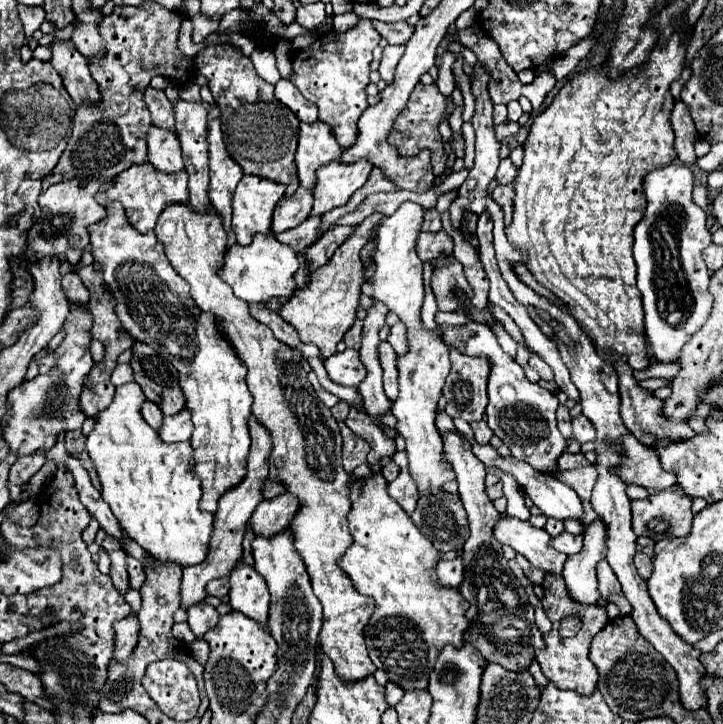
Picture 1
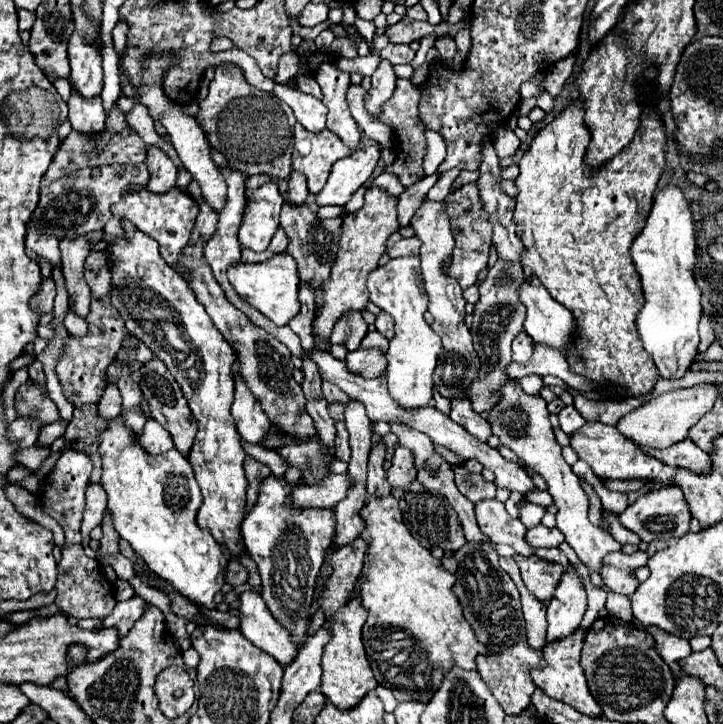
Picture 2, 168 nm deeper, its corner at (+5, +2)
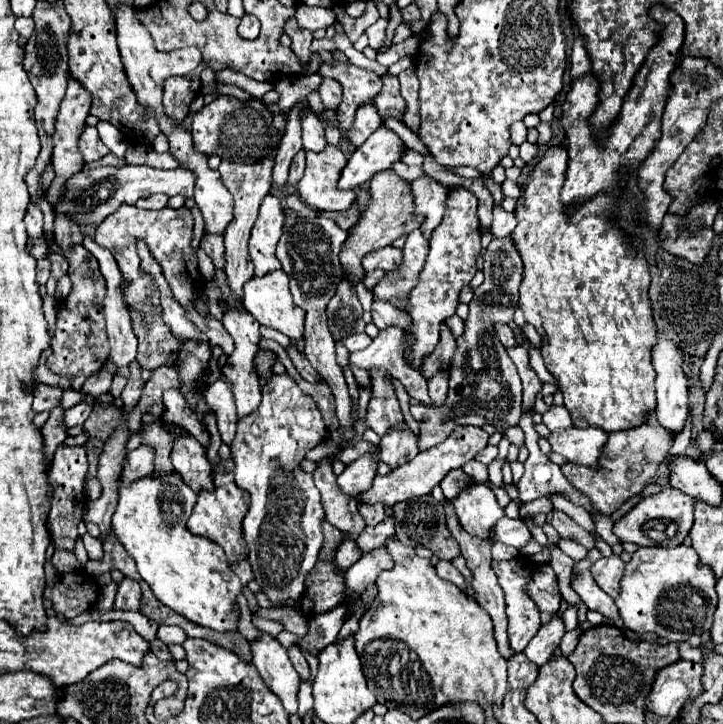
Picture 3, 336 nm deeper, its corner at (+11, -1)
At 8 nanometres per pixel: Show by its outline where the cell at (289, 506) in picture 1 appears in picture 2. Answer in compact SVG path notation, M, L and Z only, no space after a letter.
M333 474L313 486L295 484L291 500L297 508L335 508L335 504L345 498L349 488L351 480L347 474Z

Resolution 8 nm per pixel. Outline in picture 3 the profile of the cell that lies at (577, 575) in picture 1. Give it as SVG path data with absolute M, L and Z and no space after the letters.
M553 617L547 625L543 625L539 629L539 633L525 647L525 651L523 651L525 657L529 661L533 661L537 667L545 665L553 657L553 651L559 647L559 641L561 641L563 635L565 635L563 619L561 617Z

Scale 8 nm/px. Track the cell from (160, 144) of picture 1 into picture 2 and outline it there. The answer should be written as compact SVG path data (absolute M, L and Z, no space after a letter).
M147 146L147 166L151 172L151 180L147 184L147 190L161 194L175 186L177 180L177 168L173 160L157 146Z

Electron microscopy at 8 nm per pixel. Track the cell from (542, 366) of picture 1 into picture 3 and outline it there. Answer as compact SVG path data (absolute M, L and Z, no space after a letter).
M495 323L495 331L497 331L497 337L499 341L505 345L505 347L515 347L515 337L511 333L511 329L503 323Z

